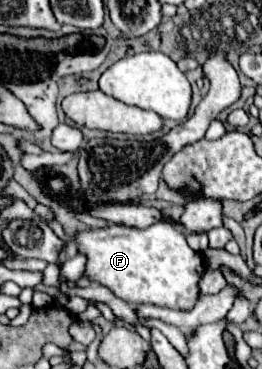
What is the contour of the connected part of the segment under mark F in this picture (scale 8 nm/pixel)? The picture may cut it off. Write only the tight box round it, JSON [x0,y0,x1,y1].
[76,221,204,311]

